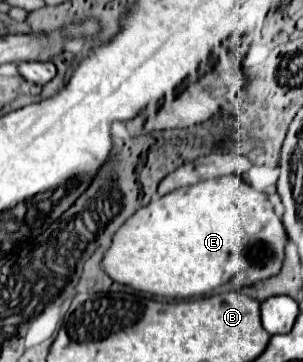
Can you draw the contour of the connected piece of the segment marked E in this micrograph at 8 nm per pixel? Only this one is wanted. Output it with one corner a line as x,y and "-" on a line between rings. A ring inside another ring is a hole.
222,176
178,188
136,210
114,234
110,248
104,252
102,268
114,282
140,292
164,298
196,298
192,296
192,288
210,288
212,292
230,282
238,272
242,272
244,286
278,274
284,260
284,234
284,226
266,194
248,186
240,176

